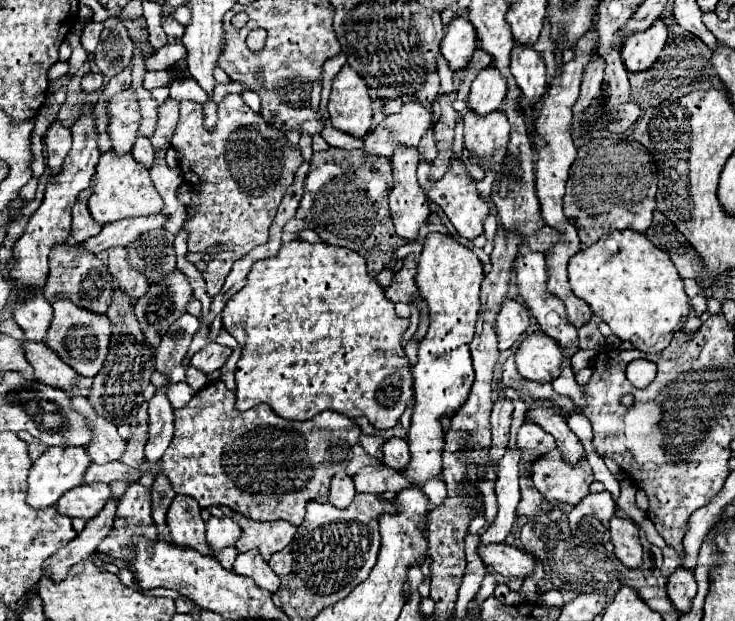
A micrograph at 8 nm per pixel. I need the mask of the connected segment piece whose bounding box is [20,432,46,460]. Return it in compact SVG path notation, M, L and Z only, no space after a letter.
M20 432L20 438L24 438L24 440L28 442L28 446L30 446L30 458L32 458L32 460L36 460L36 458L46 450L46 446L40 444L40 440L32 438L28 432Z

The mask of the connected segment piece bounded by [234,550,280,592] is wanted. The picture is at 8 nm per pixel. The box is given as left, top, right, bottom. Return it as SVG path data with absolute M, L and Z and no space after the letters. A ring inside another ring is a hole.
M256 550L238 554L234 560L234 572L252 578L260 588L266 588L270 592L276 592L276 588L280 586L280 578L272 572L270 564L264 562L260 552Z

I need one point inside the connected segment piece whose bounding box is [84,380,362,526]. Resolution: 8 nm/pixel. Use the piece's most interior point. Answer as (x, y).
(267, 469)

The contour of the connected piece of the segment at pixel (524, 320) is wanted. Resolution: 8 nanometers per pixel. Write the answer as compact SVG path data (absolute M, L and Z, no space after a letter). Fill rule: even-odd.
M506 298L500 306L496 316L496 336L498 336L498 350L508 350L526 332L530 324L530 312L520 302Z

